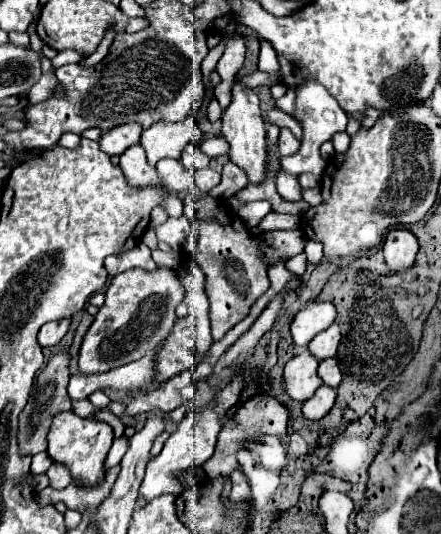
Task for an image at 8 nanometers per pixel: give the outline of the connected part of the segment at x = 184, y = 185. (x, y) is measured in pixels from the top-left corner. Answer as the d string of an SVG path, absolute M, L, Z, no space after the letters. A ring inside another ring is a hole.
M161 159L155 167L161 177L161 183L175 193L191 189L195 185L191 171L183 169L183 163L177 159Z

